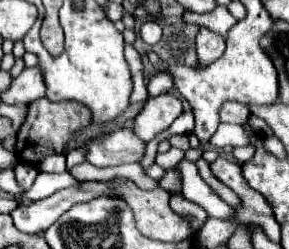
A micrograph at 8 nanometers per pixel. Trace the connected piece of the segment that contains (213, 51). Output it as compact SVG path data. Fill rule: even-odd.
M202 28L196 36L196 54L198 54L198 64L208 66L212 60L218 60L222 52L226 50L226 40L220 34L214 34L206 28Z

